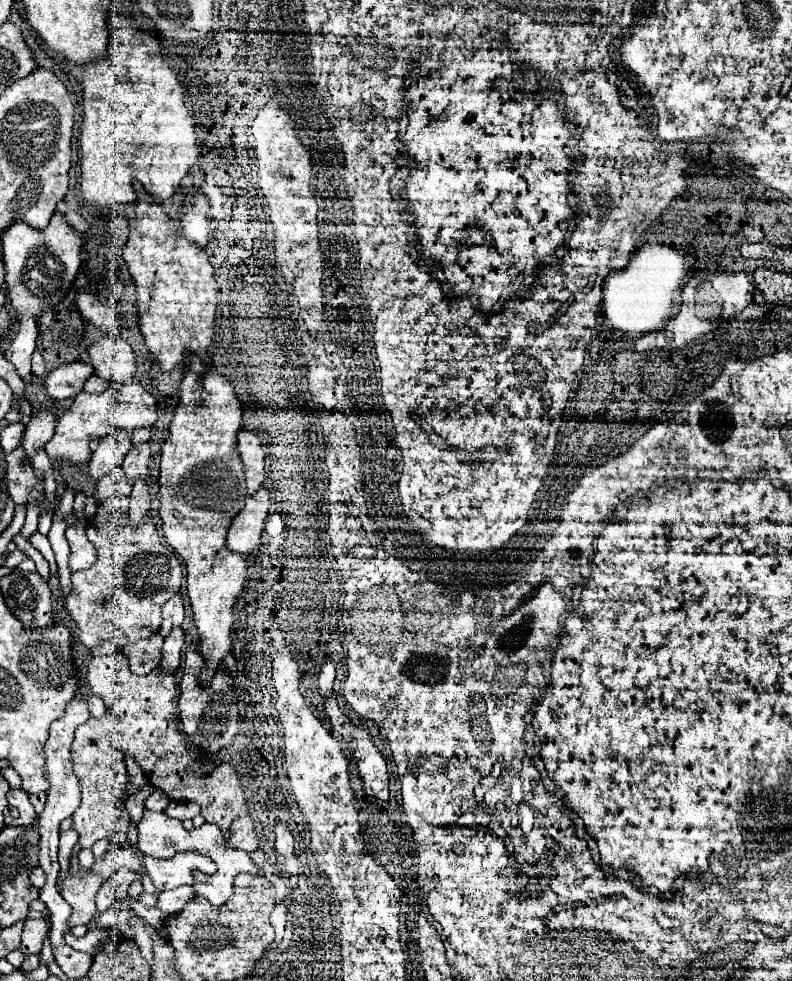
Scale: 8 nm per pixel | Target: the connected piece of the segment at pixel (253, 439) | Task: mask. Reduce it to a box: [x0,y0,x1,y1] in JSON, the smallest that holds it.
[238,431,266,495]

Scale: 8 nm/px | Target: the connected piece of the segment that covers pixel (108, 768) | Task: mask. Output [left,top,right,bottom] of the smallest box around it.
[72,719,130,849]

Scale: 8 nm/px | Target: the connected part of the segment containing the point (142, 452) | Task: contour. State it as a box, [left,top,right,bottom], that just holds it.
[122,443,150,485]

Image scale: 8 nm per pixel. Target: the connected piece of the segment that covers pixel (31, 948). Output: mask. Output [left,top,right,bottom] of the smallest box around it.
[20,919,48,956]

